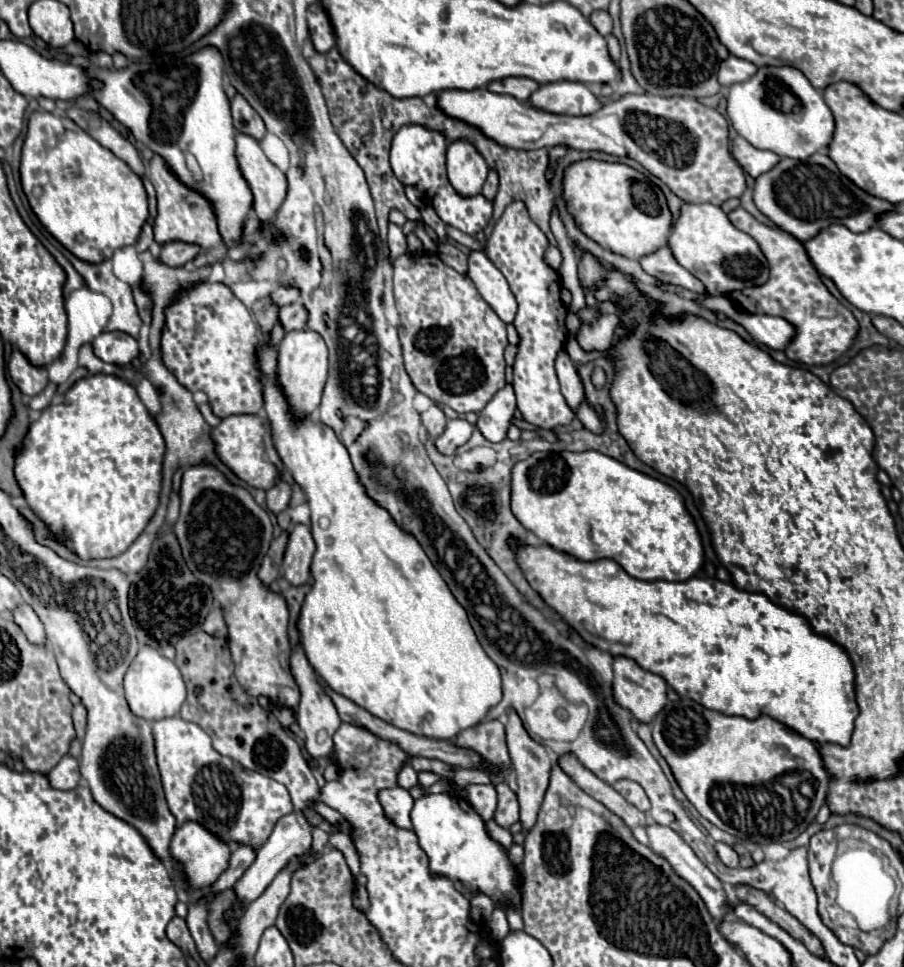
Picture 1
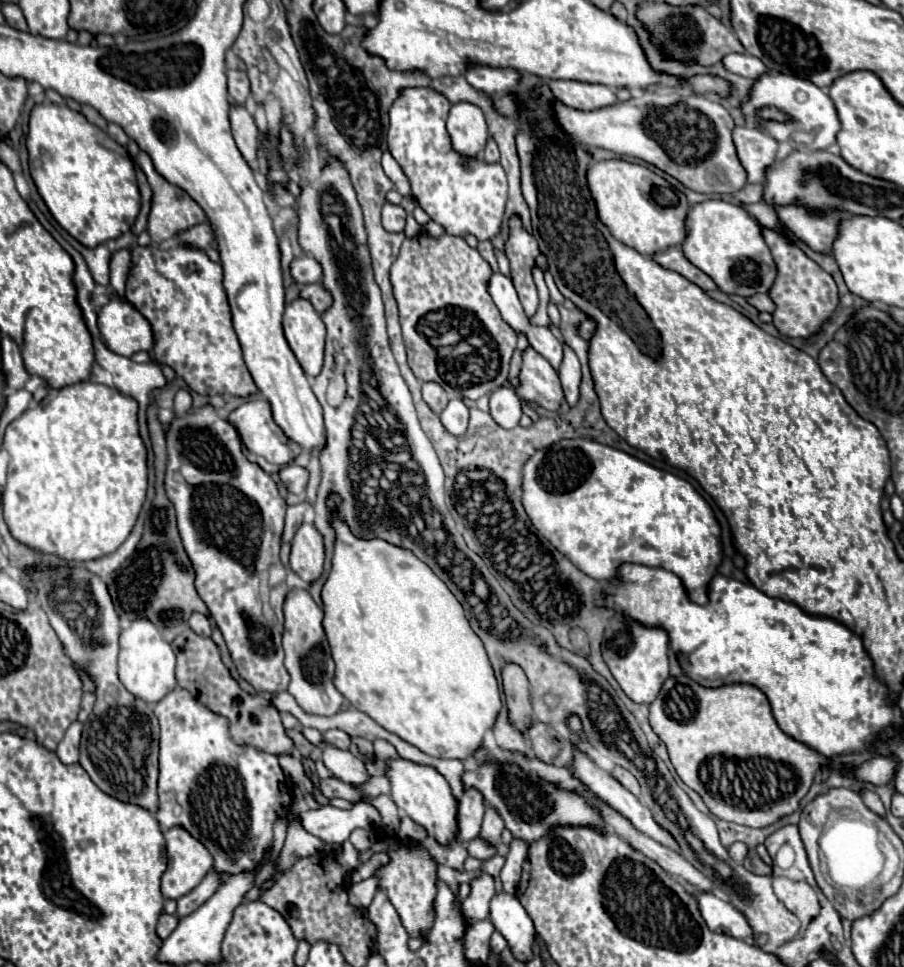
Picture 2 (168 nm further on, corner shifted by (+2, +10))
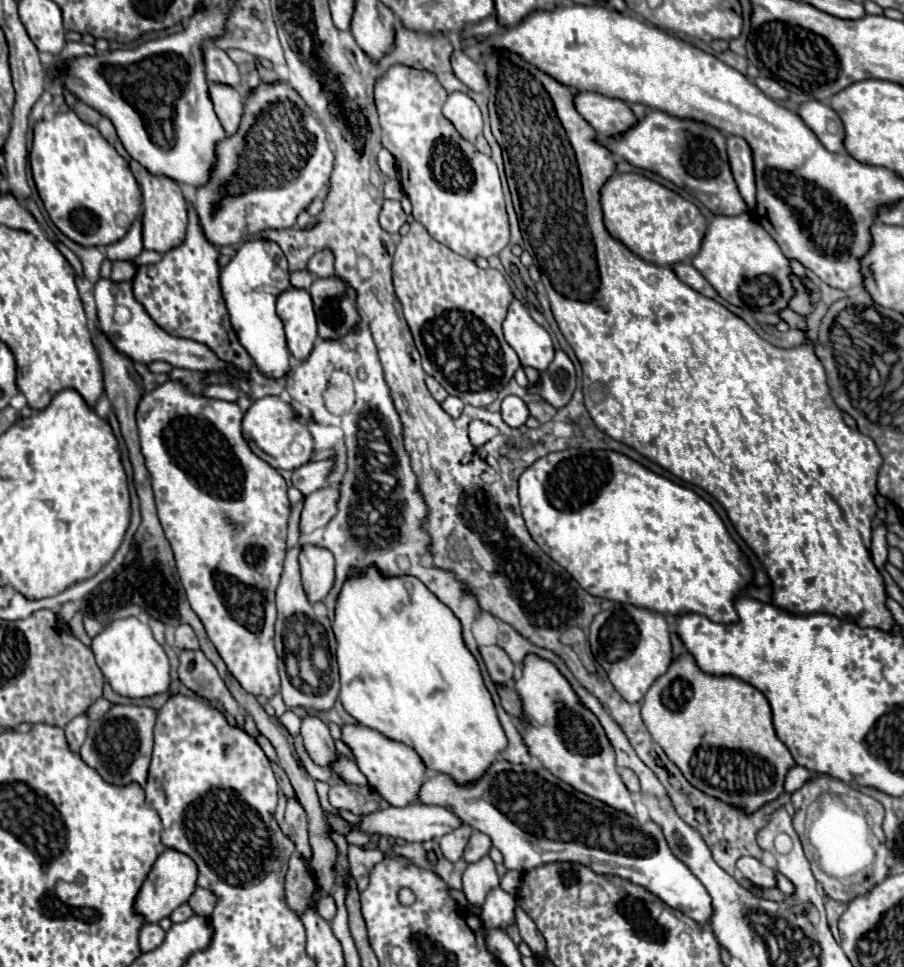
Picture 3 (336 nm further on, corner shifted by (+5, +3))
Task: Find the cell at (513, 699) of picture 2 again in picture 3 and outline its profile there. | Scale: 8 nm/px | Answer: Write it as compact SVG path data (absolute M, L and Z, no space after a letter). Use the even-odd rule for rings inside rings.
M496 645L480 647L480 653L482 653L488 673L496 685L506 685L506 683L514 681L514 663L500 647L496 647Z

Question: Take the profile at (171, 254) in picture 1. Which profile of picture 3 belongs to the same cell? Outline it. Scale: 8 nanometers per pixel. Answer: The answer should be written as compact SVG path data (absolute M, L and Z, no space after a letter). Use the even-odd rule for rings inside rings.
M260 85L244 101L244 117L236 135L226 137L216 147L216 165L210 181L196 189L194 209L204 237L212 245L234 245L264 229L294 227L300 211L326 187L334 155L322 125L312 117L308 105L288 85Z

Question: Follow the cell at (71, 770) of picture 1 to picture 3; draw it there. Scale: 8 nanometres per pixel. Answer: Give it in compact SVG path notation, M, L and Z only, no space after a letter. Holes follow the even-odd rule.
M78 715L76 719L72 719L66 729L64 729L64 735L66 735L66 741L68 741L68 747L72 751L78 751L86 739L86 729L88 729L88 719L86 715Z

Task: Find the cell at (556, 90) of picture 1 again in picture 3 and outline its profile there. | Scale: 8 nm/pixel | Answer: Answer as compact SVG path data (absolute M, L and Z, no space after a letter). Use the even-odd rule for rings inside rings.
M574 93L574 107L602 137L620 135L636 123L628 103L600 93Z

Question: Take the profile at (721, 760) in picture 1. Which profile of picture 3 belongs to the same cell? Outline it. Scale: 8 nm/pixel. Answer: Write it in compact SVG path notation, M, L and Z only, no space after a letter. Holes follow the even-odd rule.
M682 655L662 677L656 679L642 701L642 719L654 741L684 773L692 787L734 805L736 809L744 809L744 813L756 813L764 805L776 801L784 793L786 773L796 767L792 753L774 733L766 697L756 687L736 677L714 677L702 673L690 655Z

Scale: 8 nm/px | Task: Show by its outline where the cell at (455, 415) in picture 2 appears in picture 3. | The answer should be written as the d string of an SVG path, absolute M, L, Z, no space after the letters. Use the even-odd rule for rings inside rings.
M448 397L444 403L442 403L442 409L450 415L450 417L460 417L462 409L464 409L464 403L458 399L458 397Z

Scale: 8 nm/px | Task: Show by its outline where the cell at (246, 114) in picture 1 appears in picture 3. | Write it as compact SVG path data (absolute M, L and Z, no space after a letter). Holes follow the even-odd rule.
M204 43L204 63L206 63L206 77L212 83L240 87L242 77L238 65L214 43Z

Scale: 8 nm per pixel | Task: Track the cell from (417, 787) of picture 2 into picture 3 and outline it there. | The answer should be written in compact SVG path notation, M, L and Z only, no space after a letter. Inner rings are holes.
M346 725L342 729L342 741L352 747L356 765L366 775L370 787L374 787L384 801L388 801L392 807L404 807L416 801L416 789L420 789L420 781L424 781L424 773L428 773L428 767L424 765L424 761L420 761L420 755L414 749L362 725Z

